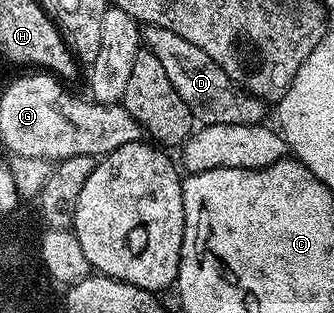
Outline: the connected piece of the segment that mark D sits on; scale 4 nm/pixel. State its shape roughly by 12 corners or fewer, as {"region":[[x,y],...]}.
{"region":[[158,25],[143,45],[194,122],[260,125],[266,102],[183,35]]}

